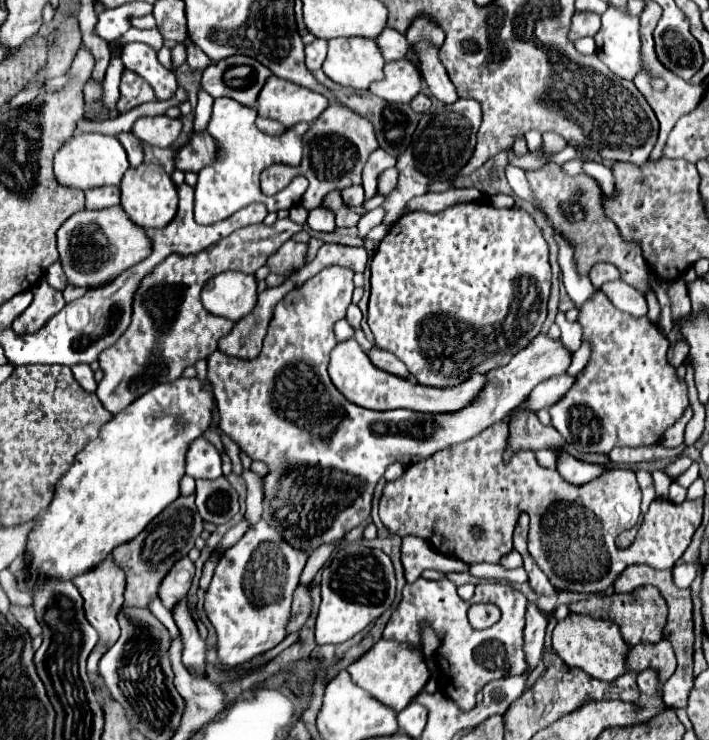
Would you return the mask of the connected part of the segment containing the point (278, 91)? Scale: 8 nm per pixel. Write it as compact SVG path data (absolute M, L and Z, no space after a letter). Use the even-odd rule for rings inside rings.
M271 75L267 79L267 83L263 85L259 97L257 97L257 115L259 117L267 117L267 119L275 119L275 121L283 123L289 129L289 127L293 127L297 123L311 123L311 121L315 121L327 105L329 105L329 99L325 95Z

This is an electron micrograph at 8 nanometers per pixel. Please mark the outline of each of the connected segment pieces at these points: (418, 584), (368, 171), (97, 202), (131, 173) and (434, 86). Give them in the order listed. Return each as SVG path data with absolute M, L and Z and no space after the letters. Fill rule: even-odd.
M419 577L415 583L405 585L403 599L399 607L393 611L385 631L383 639L399 641L399 643L411 643L411 647L423 647L421 631L423 625L429 623L429 627L439 637L439 647L435 651L437 663L441 669L441 689L443 693L453 699L463 711L471 711L475 707L475 693L485 687L485 683L493 679L501 679L507 675L519 675L525 671L525 659L523 659L523 623L525 623L525 607L527 599L521 591L513 589L509 583L497 583L487 581L475 587L475 595L471 601L463 601L457 595L457 587L449 579L441 581L427 581ZM473 603L493 603L501 611L499 623L487 627L487 629L473 629L467 619L467 609Z
M375 149L369 155L369 159L367 159L365 167L363 167L363 173L361 173L363 189L365 189L367 199L371 199L377 193L377 175L387 167L395 167L395 157L387 155L383 149Z
M95 187L85 191L85 209L105 209L119 205L119 187Z
M143 163L137 169L129 167L119 187L121 187L121 207L135 225L143 229L165 227L175 217L175 207L177 207L175 185L159 165Z
M419 43L417 53L421 59L421 75L427 81L431 95L435 95L441 103L459 101L459 95L457 95L445 67L441 65L441 61L437 57L437 49L431 47L429 43Z

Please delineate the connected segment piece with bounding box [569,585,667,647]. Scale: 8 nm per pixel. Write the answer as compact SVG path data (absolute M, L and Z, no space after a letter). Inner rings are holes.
M643 585L643 587L637 587L633 593L623 593L623 595L617 595L617 593L612 595L594 594L583 601L569 603L569 611L577 613L577 615L589 615L593 619L617 623L619 631L629 647L635 647L637 643L659 641L661 629L663 629L665 619L667 619L667 603L661 597L659 589L653 585Z

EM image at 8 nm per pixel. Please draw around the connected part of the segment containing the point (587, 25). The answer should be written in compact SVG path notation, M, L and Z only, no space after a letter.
M575 9L571 17L571 27L569 27L569 41L577 41L585 35L595 35L599 31L599 15L593 11L579 11Z

